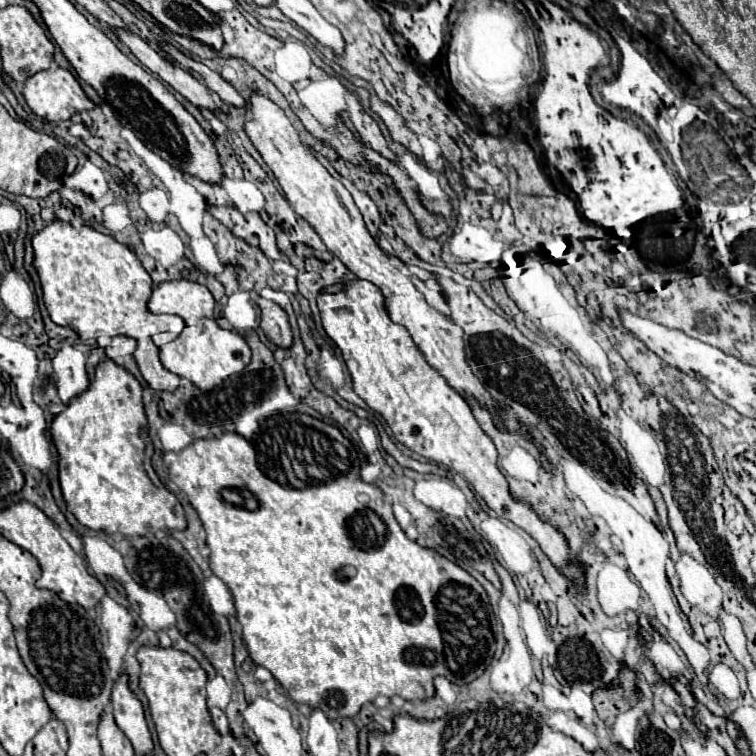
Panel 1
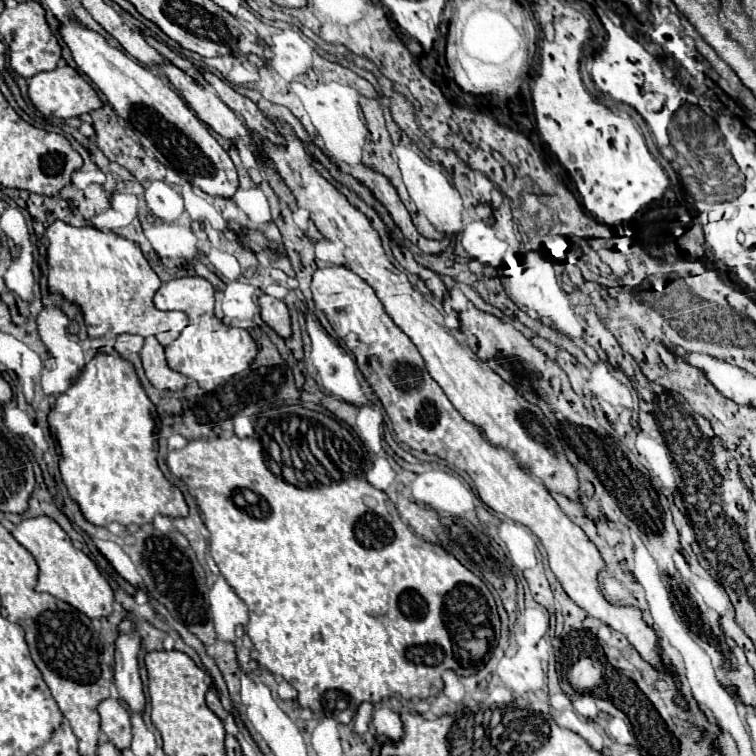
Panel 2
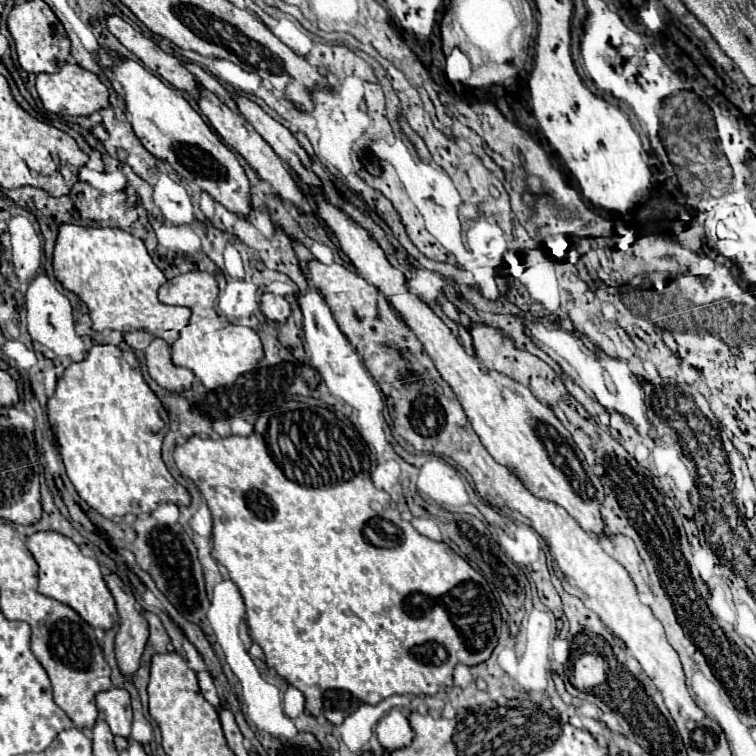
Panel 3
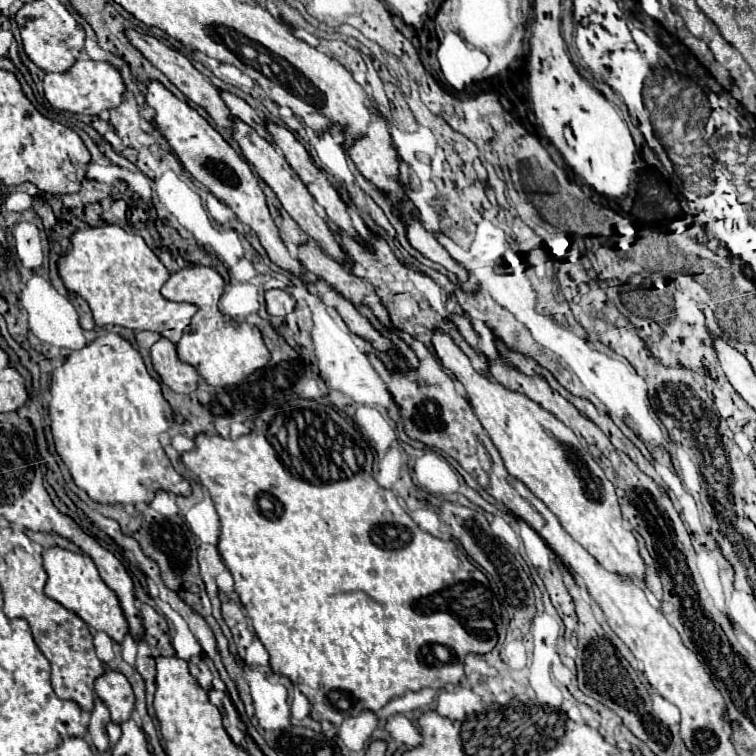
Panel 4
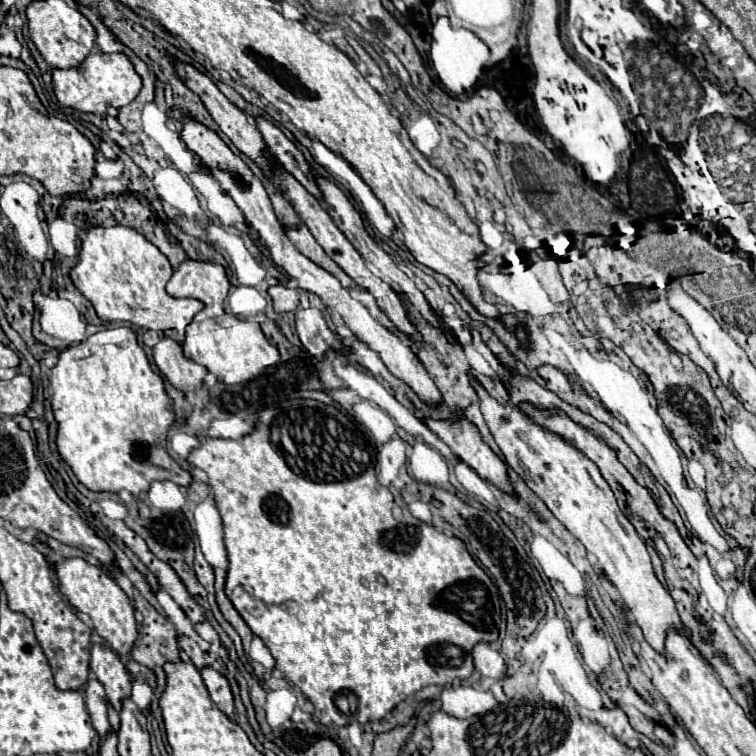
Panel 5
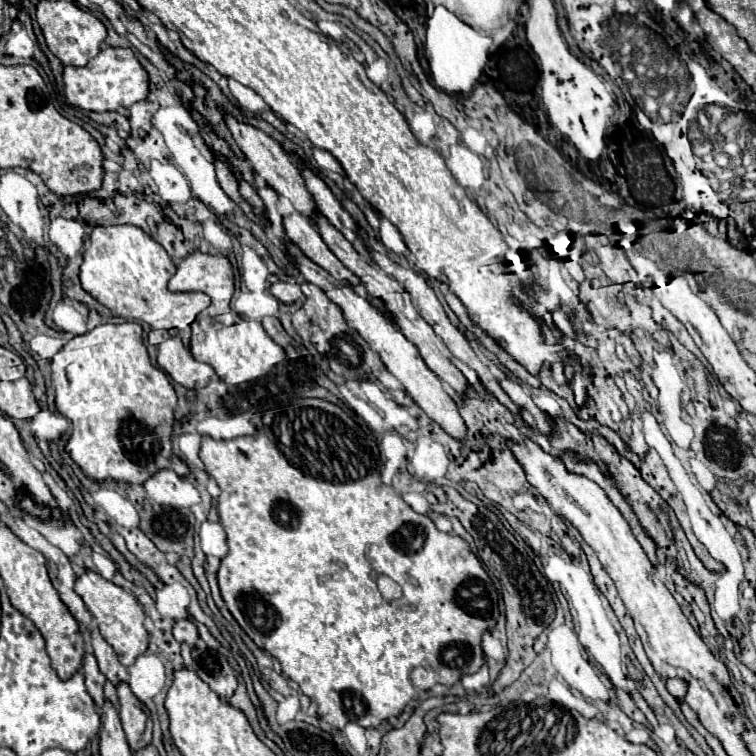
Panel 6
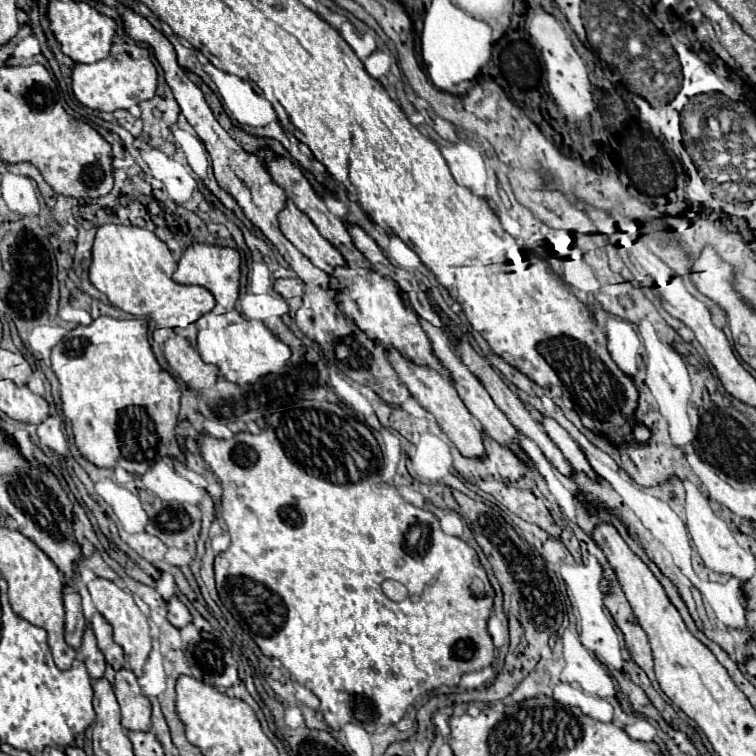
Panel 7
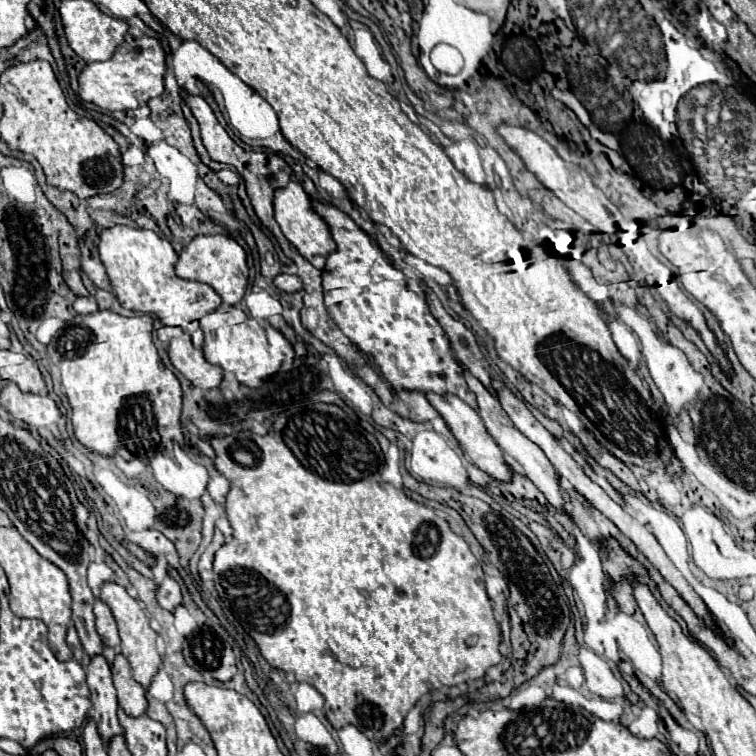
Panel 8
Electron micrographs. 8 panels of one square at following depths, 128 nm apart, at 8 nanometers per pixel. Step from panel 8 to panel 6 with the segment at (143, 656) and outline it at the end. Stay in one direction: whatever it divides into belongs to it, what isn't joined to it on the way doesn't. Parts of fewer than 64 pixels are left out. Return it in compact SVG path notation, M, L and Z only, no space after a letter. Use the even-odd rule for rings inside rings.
M86 570L82 576L76 578L74 592L84 600L86 608L96 618L100 634L114 648L114 652L118 654L120 662L124 666L134 664L136 656L140 656L142 652L146 652L148 638L150 638L148 632L146 632L146 628L144 628L144 618L146 616L144 616L144 610L138 604L138 600L130 592L126 592L124 588L112 584L110 580L102 578L98 572L92 572L92 570Z

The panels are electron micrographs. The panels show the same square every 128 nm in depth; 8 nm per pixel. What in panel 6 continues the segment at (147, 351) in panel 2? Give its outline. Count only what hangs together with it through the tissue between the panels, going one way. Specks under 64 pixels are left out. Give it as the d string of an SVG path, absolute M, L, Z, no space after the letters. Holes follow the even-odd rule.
M178 336L158 344L158 366L184 388L204 388L210 382L214 370L198 362Z

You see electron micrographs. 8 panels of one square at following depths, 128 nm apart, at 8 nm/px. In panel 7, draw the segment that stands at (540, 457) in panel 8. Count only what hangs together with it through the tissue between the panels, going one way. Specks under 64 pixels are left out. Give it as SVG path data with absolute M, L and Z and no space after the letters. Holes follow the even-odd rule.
M420 318L420 324L422 324L422 328L424 328L424 332L428 334L428 338L430 338L430 342L432 342L432 352L436 354L436 358L442 362L442 366L450 372L450 378L452 378L452 384L454 384L454 388L456 388L456 392L458 392L458 396L462 398L462 402L466 404L466 408L470 410L470 414L482 424L482 428L484 428L484 432L488 434L488 436L492 436L498 444L502 444L502 446L506 446L506 448L510 448L510 450L514 450L514 448L518 448L518 436L516 436L516 428L510 424L510 420L504 416L504 412L490 400L490 394L486 392L486 388L482 388L482 384L478 382L478 378L462 364L462 360L458 360L458 356L454 354L454 350L450 348L450 342L448 342L448 338L444 336L444 332L440 330L440 328L436 328L436 326L432 326L430 322L426 322L426 320L422 320Z

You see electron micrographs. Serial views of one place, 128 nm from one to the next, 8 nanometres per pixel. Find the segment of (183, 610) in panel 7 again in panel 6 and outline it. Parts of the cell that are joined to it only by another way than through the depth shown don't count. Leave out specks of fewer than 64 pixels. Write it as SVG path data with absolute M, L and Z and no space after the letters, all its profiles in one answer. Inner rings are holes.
M178 620L174 622L174 638L178 642L188 644L190 648L196 648L196 640L198 640L198 630L194 626L192 620Z

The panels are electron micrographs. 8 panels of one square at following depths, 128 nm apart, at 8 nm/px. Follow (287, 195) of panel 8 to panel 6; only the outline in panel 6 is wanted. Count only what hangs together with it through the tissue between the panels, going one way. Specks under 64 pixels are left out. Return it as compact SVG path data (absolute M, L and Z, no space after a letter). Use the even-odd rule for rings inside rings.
M294 212L284 218L284 230L286 236L294 244L298 244L304 256L308 256L312 262L330 272L336 280L348 280L352 276L352 272L326 248L326 244L322 244L322 238L318 236L314 224L310 224L310 218L300 212Z

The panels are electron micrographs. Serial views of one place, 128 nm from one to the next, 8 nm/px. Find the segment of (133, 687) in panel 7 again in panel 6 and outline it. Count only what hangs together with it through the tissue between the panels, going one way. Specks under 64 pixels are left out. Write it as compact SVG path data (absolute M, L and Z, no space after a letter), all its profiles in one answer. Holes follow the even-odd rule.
M128 684L118 686L118 700L120 700L120 720L126 732L126 740L130 750L142 750L152 740L152 730L146 728L148 716L144 714L142 704L136 700Z

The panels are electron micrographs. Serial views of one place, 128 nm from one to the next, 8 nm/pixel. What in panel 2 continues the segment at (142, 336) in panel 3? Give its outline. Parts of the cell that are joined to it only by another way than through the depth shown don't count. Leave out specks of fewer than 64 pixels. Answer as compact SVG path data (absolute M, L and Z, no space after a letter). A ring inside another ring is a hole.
M120 334L114 342L114 350L120 354L120 356L128 356L132 352L140 352L142 350L142 344L144 344L144 338L142 336L134 336L134 334Z

